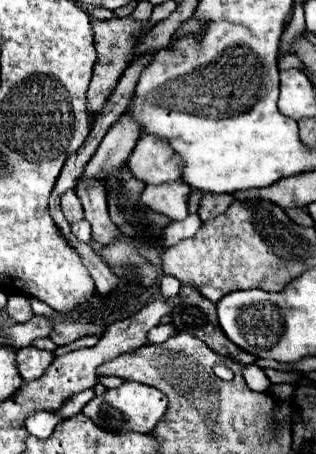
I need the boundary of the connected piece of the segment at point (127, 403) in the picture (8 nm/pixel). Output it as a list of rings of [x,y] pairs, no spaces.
[[[123,382],[119,388],[107,390],[103,396],[95,396],[83,408],[83,414],[87,414],[87,418],[91,418],[99,428],[103,428],[107,432],[147,434],[163,418],[165,410],[167,410],[167,398],[157,388],[139,384],[139,382]]]

